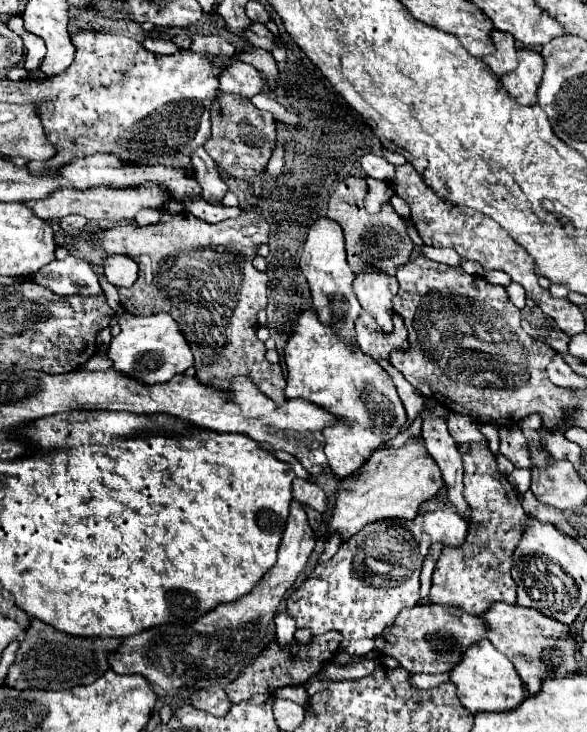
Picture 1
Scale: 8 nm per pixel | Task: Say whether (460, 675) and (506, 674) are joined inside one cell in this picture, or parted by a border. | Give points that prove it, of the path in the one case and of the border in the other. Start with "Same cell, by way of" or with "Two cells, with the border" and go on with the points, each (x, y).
Same cell, by way of (496, 682)

